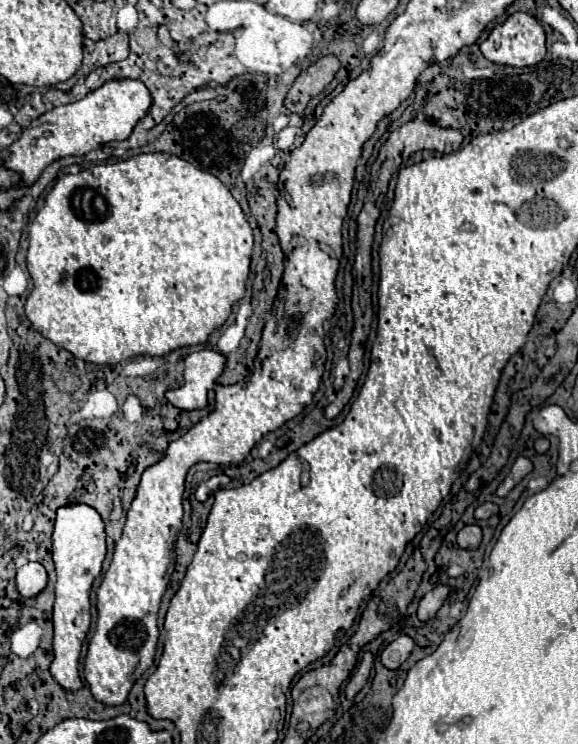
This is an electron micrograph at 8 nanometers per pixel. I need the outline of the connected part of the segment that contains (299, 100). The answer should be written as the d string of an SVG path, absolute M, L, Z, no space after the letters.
M324 56L316 60L306 72L302 72L296 78L294 86L286 94L286 100L284 100L286 110L290 114L304 112L308 102L334 80L334 74L338 72L338 68L340 68L340 62L336 56Z

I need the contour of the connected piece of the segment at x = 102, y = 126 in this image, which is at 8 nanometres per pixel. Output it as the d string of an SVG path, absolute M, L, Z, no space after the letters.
M130 78L110 80L98 90L86 94L82 100L58 106L42 114L40 118L32 120L30 128L26 128L22 136L6 150L4 168L20 174L22 186L32 186L42 174L42 170L54 160L66 156L84 156L102 144L126 140L132 134L134 126L148 116L150 108L152 108L150 90L140 80Z

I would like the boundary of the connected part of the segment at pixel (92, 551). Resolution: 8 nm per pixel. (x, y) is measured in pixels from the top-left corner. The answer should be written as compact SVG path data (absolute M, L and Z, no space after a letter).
M68 504L58 508L52 534L52 556L56 564L56 600L54 600L54 662L52 676L62 688L82 688L78 674L80 648L90 628L90 588L102 570L106 556L104 522L96 510L84 504Z

